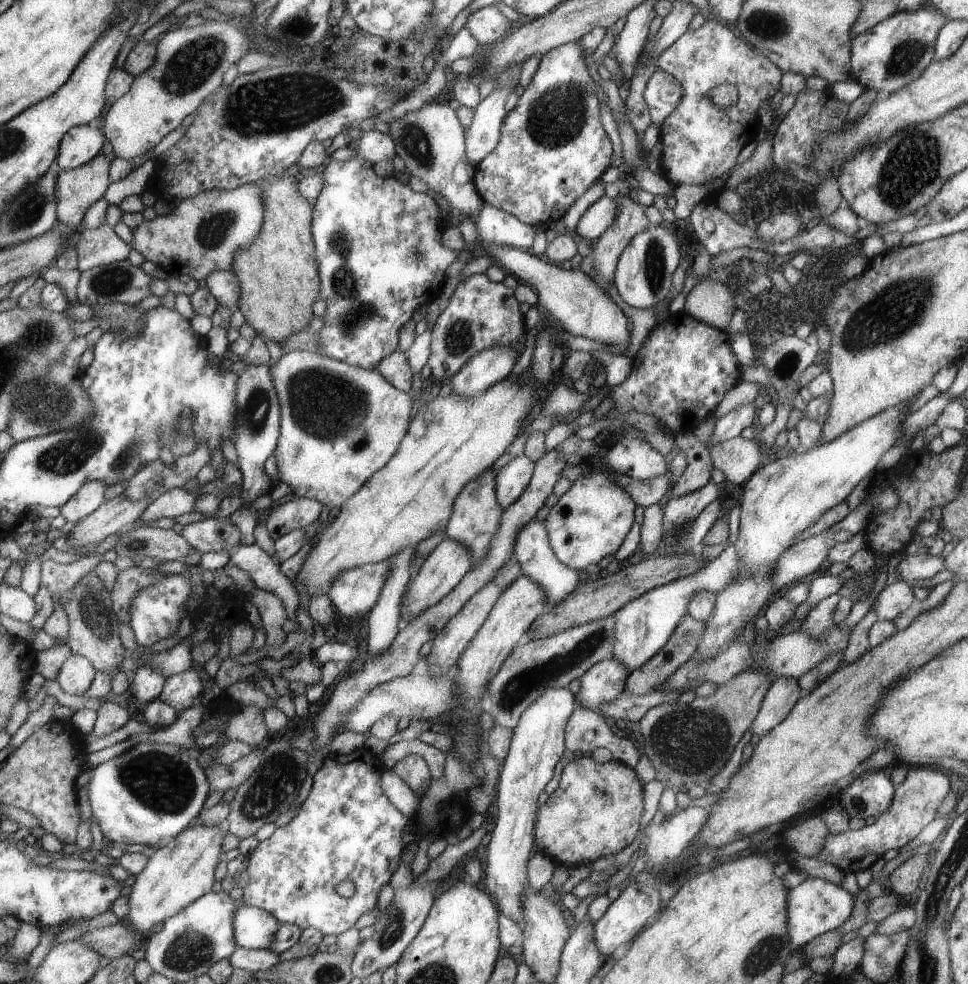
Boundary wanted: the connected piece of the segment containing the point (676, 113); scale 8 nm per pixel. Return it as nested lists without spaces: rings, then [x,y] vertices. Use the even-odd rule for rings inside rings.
[[[708,18],[697,30],[682,33],[672,46],[663,51],[655,64],[656,68],[669,72],[683,88],[680,104],[661,122],[660,141],[664,150],[660,164],[663,176],[677,187],[680,184],[704,184],[728,173],[742,148],[755,140],[760,130],[758,111],[765,101],[780,90],[783,72],[744,41],[732,26],[716,18]],[[722,83],[734,84],[738,91],[736,104],[726,108],[716,107],[710,98],[710,90]]]

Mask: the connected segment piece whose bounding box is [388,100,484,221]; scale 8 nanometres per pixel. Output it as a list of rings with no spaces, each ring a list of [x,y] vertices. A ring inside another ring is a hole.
[[[431,100],[419,110],[410,111],[388,124],[388,134],[395,142],[397,155],[405,162],[410,176],[425,182],[429,190],[447,198],[451,209],[458,208],[462,215],[471,216],[474,221],[484,200],[474,182],[477,169],[469,160],[466,132],[458,121],[456,110]]]

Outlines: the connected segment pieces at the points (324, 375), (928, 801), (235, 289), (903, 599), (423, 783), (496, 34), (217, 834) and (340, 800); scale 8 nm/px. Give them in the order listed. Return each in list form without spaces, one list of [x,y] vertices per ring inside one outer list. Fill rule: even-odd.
[[[295,350],[284,353],[276,366],[271,367],[271,375],[281,406],[279,439],[273,452],[277,478],[291,487],[294,496],[317,500],[335,512],[397,454],[400,440],[409,430],[412,398],[391,385],[377,368],[349,365],[320,352]]]
[[[912,768],[904,782],[896,786],[887,811],[877,816],[873,825],[865,825],[859,830],[850,829],[839,835],[830,833],[818,858],[837,866],[845,874],[870,869],[887,850],[900,850],[937,818],[937,811],[950,792],[950,778],[950,774],[944,774],[941,770]]]
[[[215,271],[206,279],[206,284],[219,304],[232,311],[239,308],[241,284],[233,271]]]
[[[896,581],[890,586],[884,588],[875,600],[871,609],[876,611],[878,620],[893,621],[896,616],[906,613],[906,610],[912,606],[915,594],[906,581]]]
[[[411,754],[410,756],[404,757],[394,765],[393,769],[398,776],[402,777],[404,782],[408,783],[408,786],[413,791],[418,791],[423,796],[433,779],[428,761],[420,755]]]
[[[493,3],[470,15],[466,26],[479,44],[486,47],[495,45],[500,38],[510,34],[513,29],[511,22]]]
[[[196,819],[176,838],[156,848],[149,856],[149,861],[136,877],[129,896],[130,912],[124,923],[139,932],[155,931],[158,922],[165,922],[177,915],[183,908],[196,899],[200,899],[214,886],[214,868],[220,862],[223,843],[227,836],[225,825],[205,826]]]
[[[366,747],[345,755],[332,753],[326,757],[314,774],[311,790],[297,808],[296,816],[285,826],[278,827],[270,838],[259,841],[256,849],[249,854],[249,880],[243,888],[244,904],[265,909],[281,924],[292,923],[302,930],[314,927],[322,934],[334,936],[354,927],[362,914],[372,912],[382,886],[390,882],[394,870],[398,868],[404,848],[402,836],[408,822],[413,822],[392,804],[383,791],[381,776],[384,770],[381,759]],[[344,880],[355,886],[355,892],[349,898],[340,896],[336,891],[336,885]]]

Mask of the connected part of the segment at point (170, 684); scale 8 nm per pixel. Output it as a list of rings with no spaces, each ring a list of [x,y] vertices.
[[[193,666],[166,679],[159,698],[168,703],[175,711],[192,707],[201,697],[205,685],[200,672]]]

